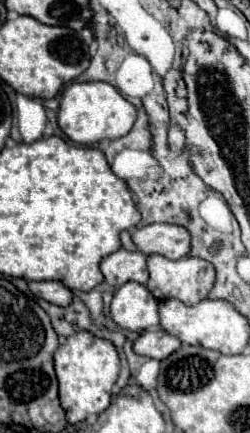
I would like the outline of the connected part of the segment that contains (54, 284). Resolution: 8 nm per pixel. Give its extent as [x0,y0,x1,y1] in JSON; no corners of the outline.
[29,281,73,307]

